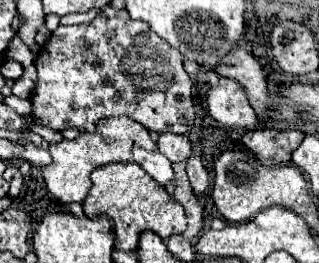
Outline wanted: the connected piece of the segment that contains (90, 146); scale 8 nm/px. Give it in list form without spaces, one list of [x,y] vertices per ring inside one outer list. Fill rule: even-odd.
[[[127,116],[99,120],[95,132],[81,132],[75,140],[63,138],[61,142],[51,144],[49,154],[51,154],[53,162],[49,166],[41,168],[47,190],[63,204],[83,202],[91,190],[91,178],[89,178],[91,172],[97,166],[105,166],[105,164],[113,164],[113,162],[131,162],[131,148],[133,146],[141,146],[145,150],[157,148],[149,130]]]

